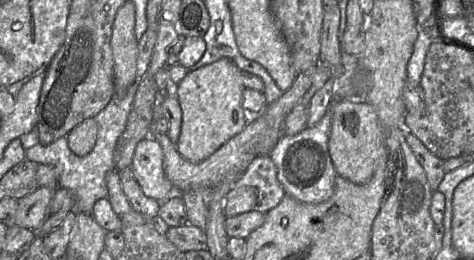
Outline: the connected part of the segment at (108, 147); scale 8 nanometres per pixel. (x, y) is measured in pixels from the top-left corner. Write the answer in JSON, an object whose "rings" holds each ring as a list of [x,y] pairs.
{"rings":[[[138,83],[132,84],[122,97],[114,95],[107,106],[94,116],[98,128],[97,140],[92,151],[85,156],[77,156],[71,151],[66,136],[61,136],[48,145],[40,144],[36,126],[29,133],[19,137],[26,150],[26,159],[40,165],[53,165],[59,170],[58,186],[68,190],[74,198],[72,212],[91,214],[96,201],[108,198],[105,176],[109,171],[116,169],[117,142],[125,130],[137,87]]]}

